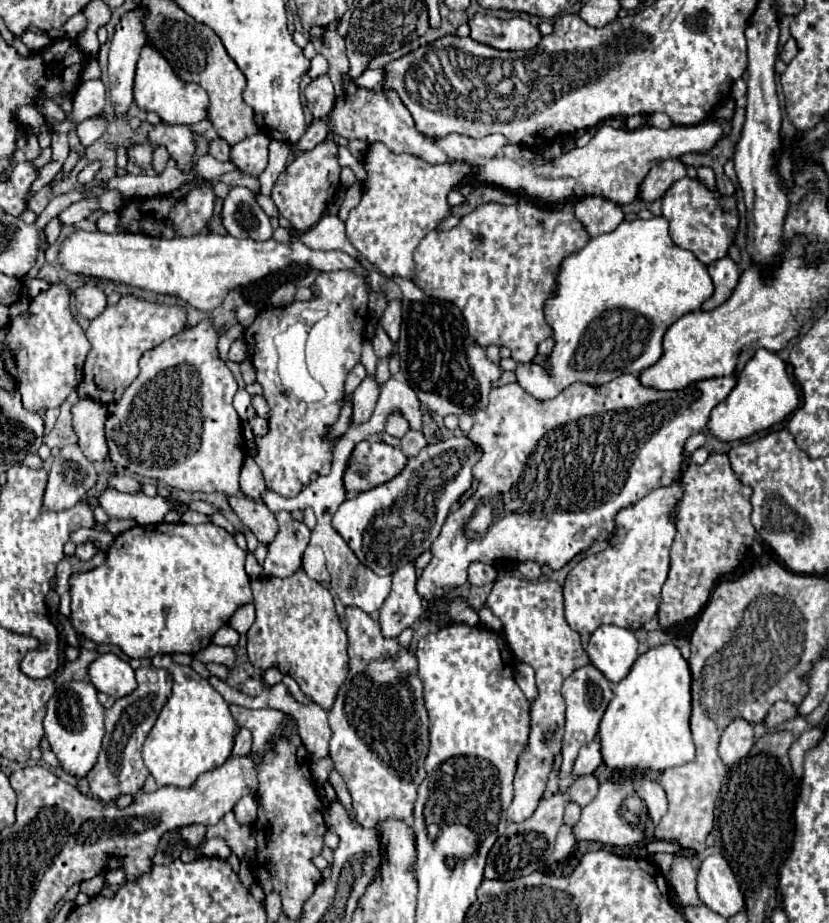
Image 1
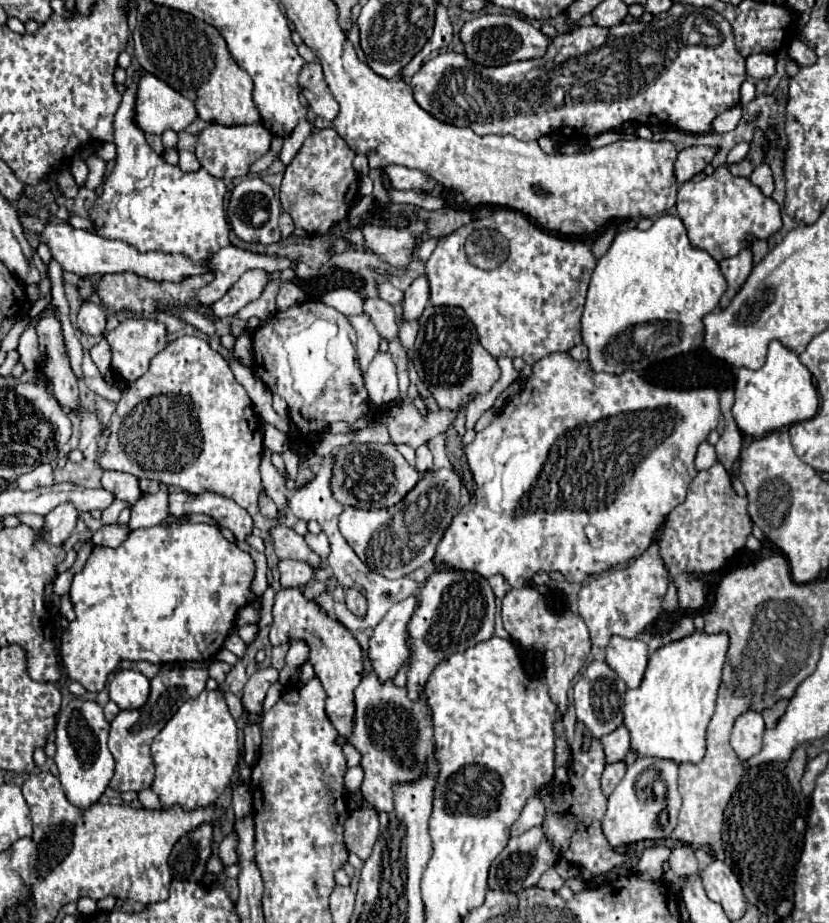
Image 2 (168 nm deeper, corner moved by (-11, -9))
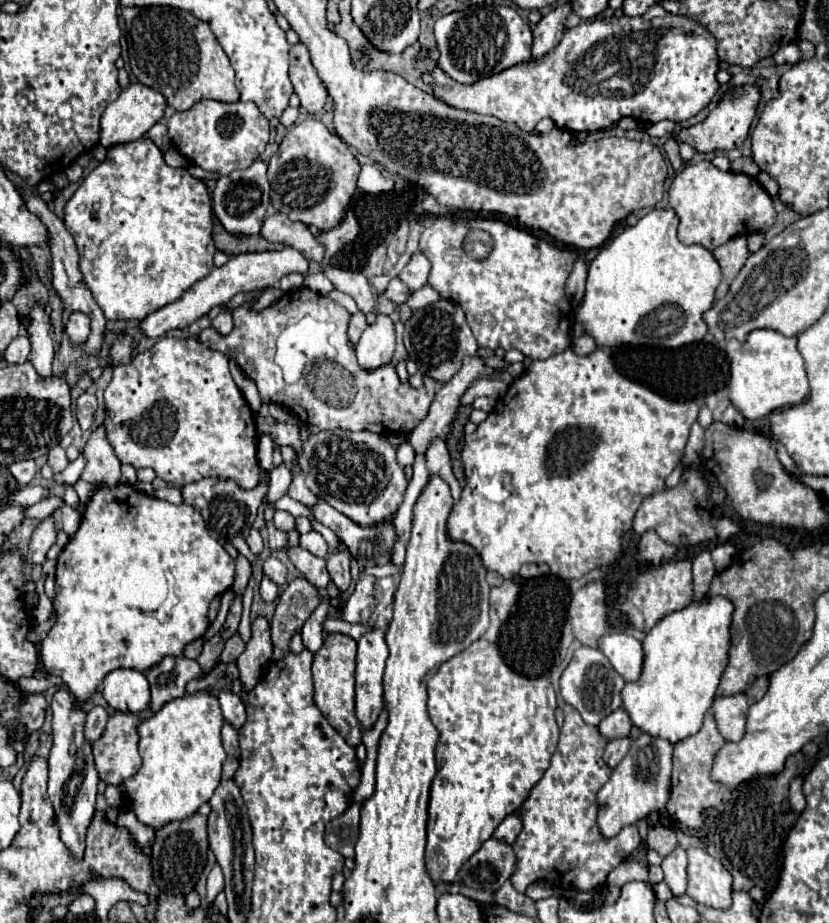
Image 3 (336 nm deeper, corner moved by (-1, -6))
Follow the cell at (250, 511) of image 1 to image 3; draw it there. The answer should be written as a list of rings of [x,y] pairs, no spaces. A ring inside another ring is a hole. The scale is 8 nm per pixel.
[[[301,546],[289,548],[287,554],[289,554],[291,562],[297,566],[297,570],[299,570],[313,586],[325,588],[325,586],[331,582],[323,558],[317,558],[317,556],[313,556],[313,554],[309,554],[309,552],[307,552],[305,548],[301,548]]]

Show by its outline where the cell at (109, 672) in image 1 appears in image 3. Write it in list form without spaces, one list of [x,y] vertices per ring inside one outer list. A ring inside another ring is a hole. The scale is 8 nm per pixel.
[[[119,668],[105,676],[103,696],[107,704],[119,712],[143,712],[149,708],[151,690],[143,672]]]

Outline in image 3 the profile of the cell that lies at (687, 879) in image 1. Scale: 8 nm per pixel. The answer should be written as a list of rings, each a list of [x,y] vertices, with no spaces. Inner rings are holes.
[[[657,824],[653,828],[649,828],[649,834],[647,834],[647,846],[651,850],[657,850],[659,856],[667,856],[677,844],[677,836],[675,836],[675,830],[671,826],[663,826],[663,824]]]

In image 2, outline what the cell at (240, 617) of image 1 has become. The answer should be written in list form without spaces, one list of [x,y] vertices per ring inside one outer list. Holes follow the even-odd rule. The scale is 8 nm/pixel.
[[[247,605],[239,611],[237,615],[237,623],[251,623],[251,625],[257,625],[261,621],[261,609],[259,607],[253,607],[253,605]]]

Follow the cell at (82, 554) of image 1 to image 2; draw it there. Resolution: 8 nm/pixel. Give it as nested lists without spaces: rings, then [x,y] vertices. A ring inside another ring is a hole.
[[[109,525],[109,527],[101,527],[99,531],[93,533],[93,545],[99,547],[109,547],[109,549],[117,549],[121,545],[121,541],[127,537],[129,527],[119,527],[119,525]]]

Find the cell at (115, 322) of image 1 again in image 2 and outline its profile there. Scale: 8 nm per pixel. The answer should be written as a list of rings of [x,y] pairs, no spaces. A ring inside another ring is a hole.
[[[125,319],[119,323],[117,329],[105,333],[105,339],[109,343],[109,349],[111,349],[111,371],[125,383],[125,387],[131,387],[139,377],[143,377],[143,373],[147,373],[149,369],[149,361],[165,349],[167,345],[167,329],[161,321],[155,321],[155,319]]]

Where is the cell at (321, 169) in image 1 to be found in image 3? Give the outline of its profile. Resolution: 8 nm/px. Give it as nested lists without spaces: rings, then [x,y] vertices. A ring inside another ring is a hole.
[[[303,120],[287,132],[279,150],[269,160],[271,204],[291,220],[305,222],[323,232],[331,230],[345,216],[345,208],[357,190],[359,172],[361,164],[347,144],[331,134],[319,120]]]

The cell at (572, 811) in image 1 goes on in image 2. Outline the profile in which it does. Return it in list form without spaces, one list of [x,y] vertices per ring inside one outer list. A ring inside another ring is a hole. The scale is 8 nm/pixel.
[[[593,661],[587,665],[581,679],[575,683],[575,709],[577,721],[585,725],[591,739],[601,739],[607,733],[613,733],[623,723],[623,697],[625,697],[625,683],[615,675],[615,671],[605,661]]]

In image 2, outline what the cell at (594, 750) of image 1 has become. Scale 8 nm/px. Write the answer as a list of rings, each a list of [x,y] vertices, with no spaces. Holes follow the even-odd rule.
[[[621,725],[613,733],[601,737],[601,745],[605,751],[605,763],[607,765],[611,765],[615,761],[623,761],[623,757],[629,751],[629,731],[625,729],[625,725]]]

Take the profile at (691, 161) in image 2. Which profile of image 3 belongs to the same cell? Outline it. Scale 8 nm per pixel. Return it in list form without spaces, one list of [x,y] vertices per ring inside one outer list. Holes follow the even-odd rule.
[[[743,84],[743,86],[735,86],[731,90],[725,92],[725,96],[721,98],[721,102],[709,112],[709,116],[703,122],[697,122],[693,126],[683,128],[677,138],[691,144],[697,152],[713,152],[713,150],[733,150],[733,148],[741,148],[747,134],[749,134],[749,126],[751,120],[755,118],[757,112],[757,104],[759,104],[761,92],[759,86],[755,84]]]

